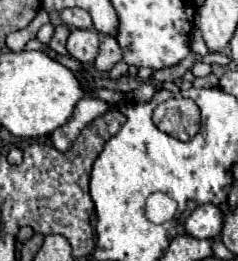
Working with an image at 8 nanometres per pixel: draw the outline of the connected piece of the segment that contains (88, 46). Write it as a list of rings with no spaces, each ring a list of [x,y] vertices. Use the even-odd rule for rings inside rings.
[[[72,30],[66,42],[68,54],[84,64],[92,64],[100,46],[100,34],[96,30]]]

